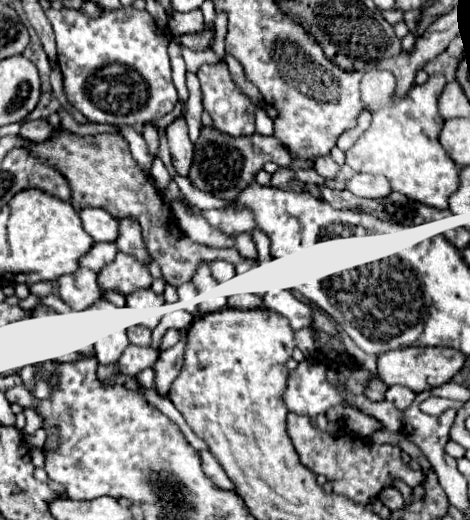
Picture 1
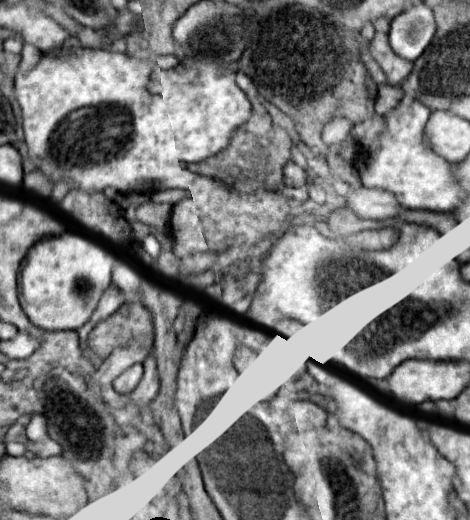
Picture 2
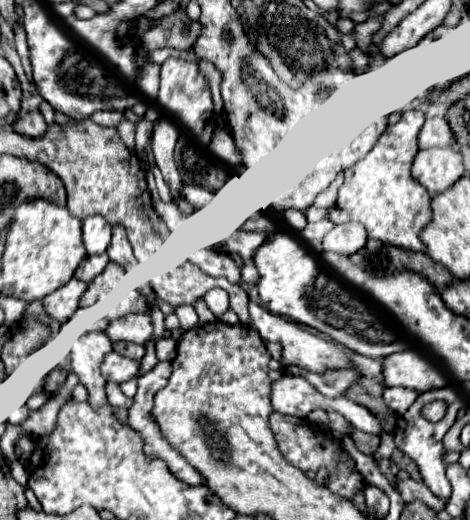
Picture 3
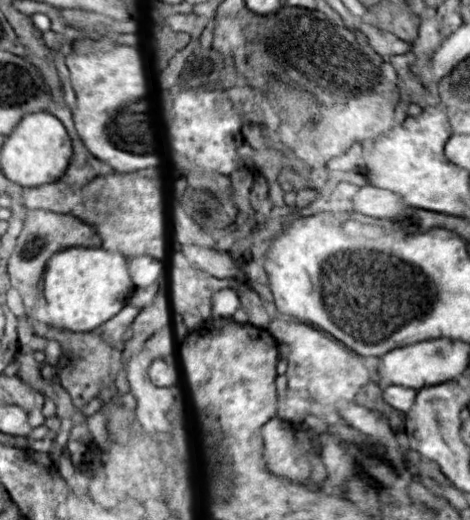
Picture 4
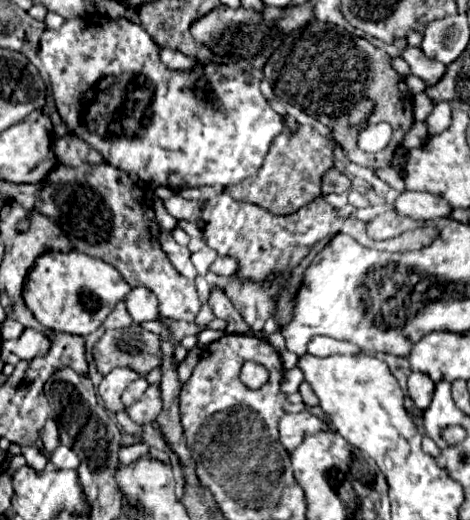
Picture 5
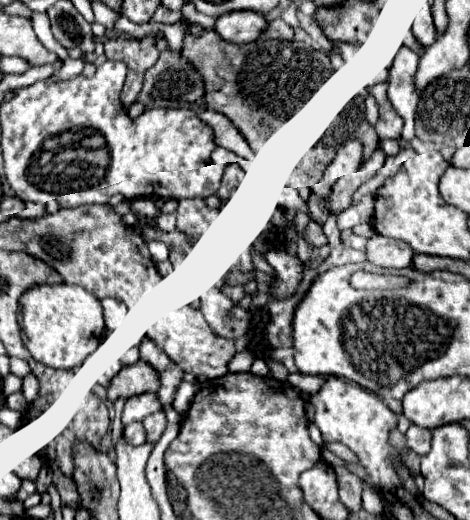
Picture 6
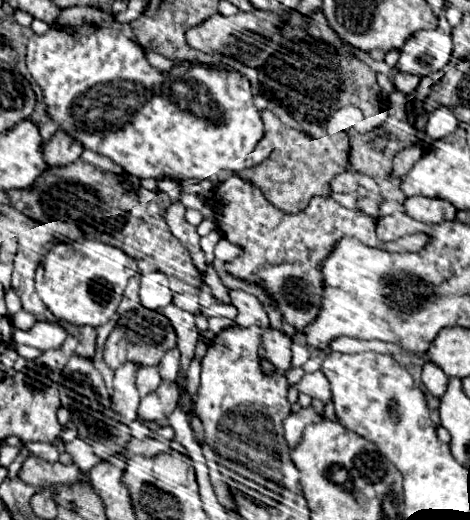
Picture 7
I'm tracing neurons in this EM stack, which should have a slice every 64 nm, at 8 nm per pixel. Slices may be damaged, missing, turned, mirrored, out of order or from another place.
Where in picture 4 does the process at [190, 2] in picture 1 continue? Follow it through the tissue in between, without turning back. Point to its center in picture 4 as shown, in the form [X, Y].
[204, 135]

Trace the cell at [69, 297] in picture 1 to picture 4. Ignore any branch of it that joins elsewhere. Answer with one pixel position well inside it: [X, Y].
[118, 327]

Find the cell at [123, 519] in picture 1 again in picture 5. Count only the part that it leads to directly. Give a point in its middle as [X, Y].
[38, 496]

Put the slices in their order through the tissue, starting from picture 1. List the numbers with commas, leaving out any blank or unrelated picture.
1, 3, 4, 6, 2, 5, 7

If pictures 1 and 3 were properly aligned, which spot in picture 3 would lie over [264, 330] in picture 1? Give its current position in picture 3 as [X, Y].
[245, 345]

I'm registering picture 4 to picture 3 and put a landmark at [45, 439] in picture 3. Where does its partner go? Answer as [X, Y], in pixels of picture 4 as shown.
[95, 442]

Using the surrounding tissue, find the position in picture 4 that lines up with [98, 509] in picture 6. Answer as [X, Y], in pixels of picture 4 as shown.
[114, 448]

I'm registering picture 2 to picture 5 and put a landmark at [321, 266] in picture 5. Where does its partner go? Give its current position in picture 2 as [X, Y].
[289, 254]

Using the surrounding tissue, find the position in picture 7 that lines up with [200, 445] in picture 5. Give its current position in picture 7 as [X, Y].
[217, 440]

